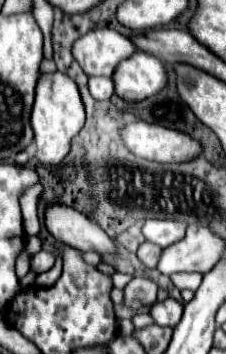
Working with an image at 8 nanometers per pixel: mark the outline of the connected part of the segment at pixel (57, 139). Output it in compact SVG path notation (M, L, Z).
M57 72L41 74L35 90L35 106L31 112L31 126L35 132L35 158L43 164L59 164L71 146L71 138L85 124L85 108L77 90L77 84L67 76Z

